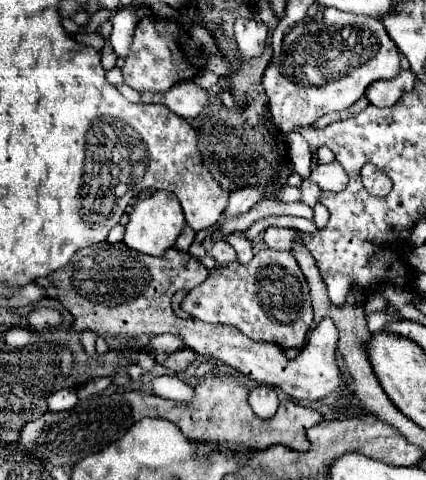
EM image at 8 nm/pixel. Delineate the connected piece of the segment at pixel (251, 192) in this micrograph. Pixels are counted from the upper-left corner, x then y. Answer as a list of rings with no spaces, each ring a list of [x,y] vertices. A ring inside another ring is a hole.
[[[248,186],[248,188],[240,188],[236,192],[230,194],[230,202],[224,210],[224,216],[226,218],[232,218],[232,216],[238,216],[238,214],[244,214],[248,212],[256,202],[260,202],[264,198],[260,186]]]

